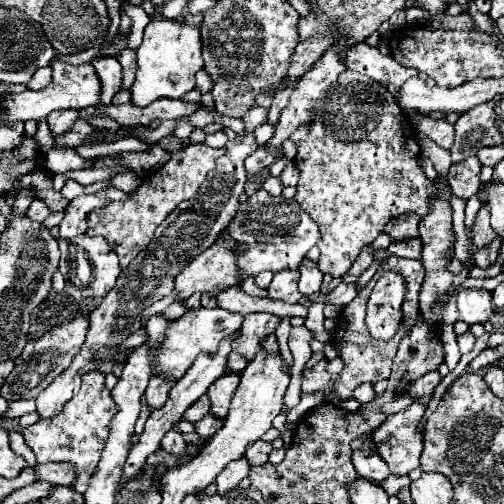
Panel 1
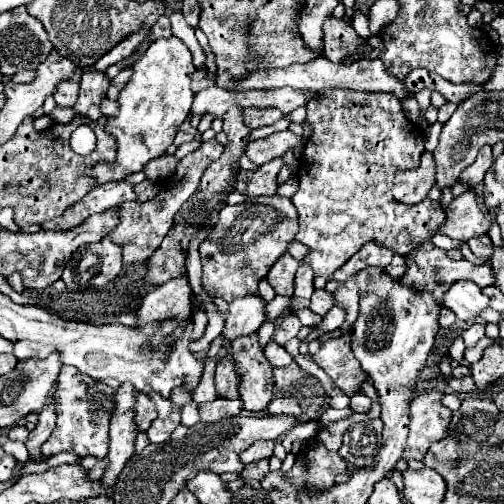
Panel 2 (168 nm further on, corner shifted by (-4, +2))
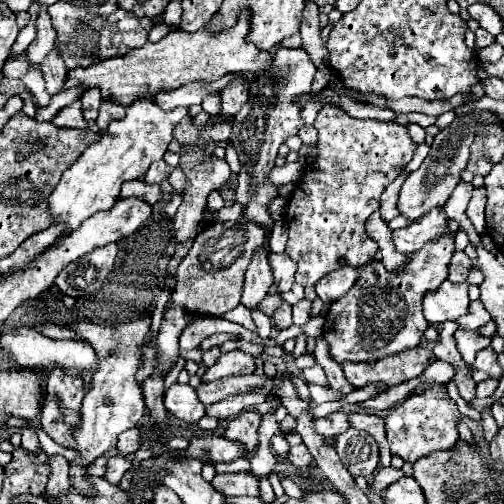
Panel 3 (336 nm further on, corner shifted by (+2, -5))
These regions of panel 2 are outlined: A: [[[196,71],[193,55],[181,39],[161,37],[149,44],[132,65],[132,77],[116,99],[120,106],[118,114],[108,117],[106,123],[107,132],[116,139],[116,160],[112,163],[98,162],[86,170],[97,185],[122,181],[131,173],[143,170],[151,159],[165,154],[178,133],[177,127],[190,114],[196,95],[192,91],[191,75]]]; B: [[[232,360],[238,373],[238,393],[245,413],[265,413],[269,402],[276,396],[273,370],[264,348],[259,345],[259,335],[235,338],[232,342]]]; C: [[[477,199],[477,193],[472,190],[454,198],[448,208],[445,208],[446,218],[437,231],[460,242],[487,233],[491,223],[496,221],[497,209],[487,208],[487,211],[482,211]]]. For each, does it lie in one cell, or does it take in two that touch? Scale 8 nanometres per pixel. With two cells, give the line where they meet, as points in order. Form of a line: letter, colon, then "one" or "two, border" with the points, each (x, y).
A: one
B: one
C: one

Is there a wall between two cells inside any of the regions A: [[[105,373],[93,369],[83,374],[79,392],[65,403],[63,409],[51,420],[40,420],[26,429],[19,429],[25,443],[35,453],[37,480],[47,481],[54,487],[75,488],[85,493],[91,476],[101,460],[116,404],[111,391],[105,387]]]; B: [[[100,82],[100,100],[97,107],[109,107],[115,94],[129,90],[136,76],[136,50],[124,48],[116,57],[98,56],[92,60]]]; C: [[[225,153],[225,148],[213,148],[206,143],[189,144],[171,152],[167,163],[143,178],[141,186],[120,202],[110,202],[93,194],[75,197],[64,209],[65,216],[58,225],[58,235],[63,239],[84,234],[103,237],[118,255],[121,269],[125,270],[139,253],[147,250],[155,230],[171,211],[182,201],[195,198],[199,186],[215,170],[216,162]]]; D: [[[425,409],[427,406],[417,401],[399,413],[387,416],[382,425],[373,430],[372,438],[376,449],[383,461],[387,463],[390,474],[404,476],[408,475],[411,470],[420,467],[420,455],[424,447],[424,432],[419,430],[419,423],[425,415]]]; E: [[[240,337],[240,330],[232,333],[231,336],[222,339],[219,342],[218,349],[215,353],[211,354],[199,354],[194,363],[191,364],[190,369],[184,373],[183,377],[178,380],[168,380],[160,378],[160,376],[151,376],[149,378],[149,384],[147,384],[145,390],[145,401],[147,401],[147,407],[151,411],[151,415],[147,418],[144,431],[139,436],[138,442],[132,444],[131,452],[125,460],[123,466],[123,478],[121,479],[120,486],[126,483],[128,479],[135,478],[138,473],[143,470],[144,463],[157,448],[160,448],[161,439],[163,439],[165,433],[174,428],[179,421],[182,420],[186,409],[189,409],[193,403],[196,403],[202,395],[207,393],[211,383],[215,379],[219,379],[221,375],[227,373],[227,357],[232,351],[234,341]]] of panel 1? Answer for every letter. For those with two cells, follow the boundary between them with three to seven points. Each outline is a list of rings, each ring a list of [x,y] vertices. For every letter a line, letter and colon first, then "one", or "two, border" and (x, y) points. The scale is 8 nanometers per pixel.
A: two, border (36, 464), (50, 461), (70, 463), (75, 470), (75, 479), (72, 485)
B: two, border (116, 57), (121, 70), (121, 89)
C: two, border (110, 202), (94, 209), (86, 217), (86, 233)
D: one
E: two, border (176, 380), (170, 387), (166, 400), (161, 406), (151, 412)

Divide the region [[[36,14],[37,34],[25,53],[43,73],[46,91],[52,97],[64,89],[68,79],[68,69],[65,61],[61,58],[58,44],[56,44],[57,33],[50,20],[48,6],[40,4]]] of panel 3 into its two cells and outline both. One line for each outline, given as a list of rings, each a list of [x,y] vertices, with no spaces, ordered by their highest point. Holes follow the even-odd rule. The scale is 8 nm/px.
[[[40,4],[36,14],[35,28],[37,28],[37,34],[35,34],[34,40],[29,44],[25,53],[40,69],[45,56],[52,52],[53,45],[56,44],[57,33],[50,20],[47,5]]]
[[[58,44],[53,45],[52,52],[45,56],[44,61],[41,63],[40,71],[43,73],[46,91],[50,97],[62,92],[68,79],[68,69],[65,61],[61,58]]]

